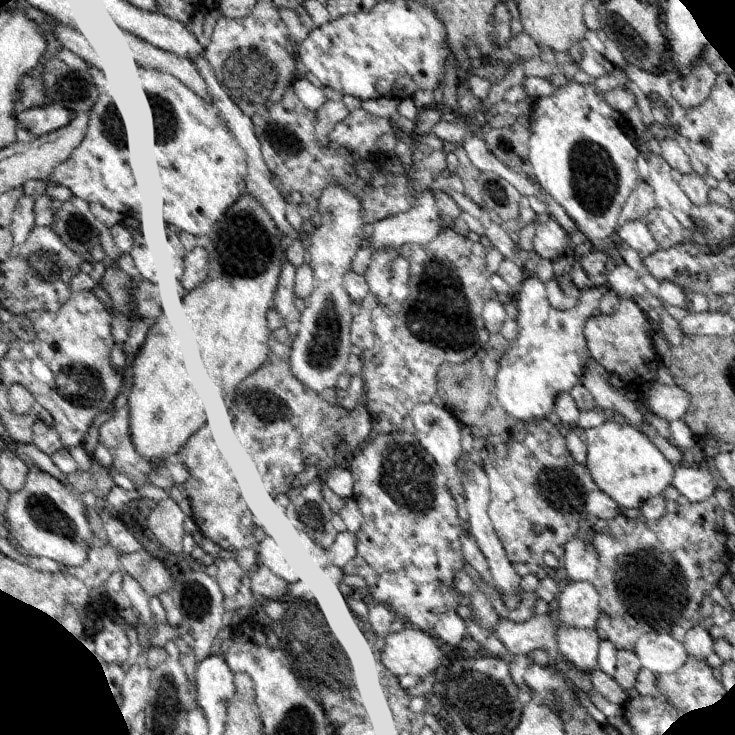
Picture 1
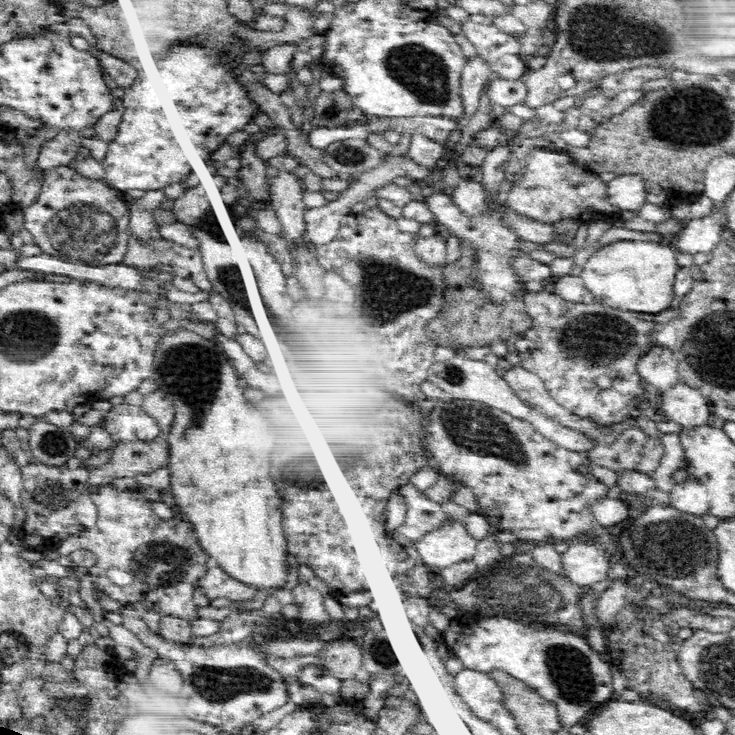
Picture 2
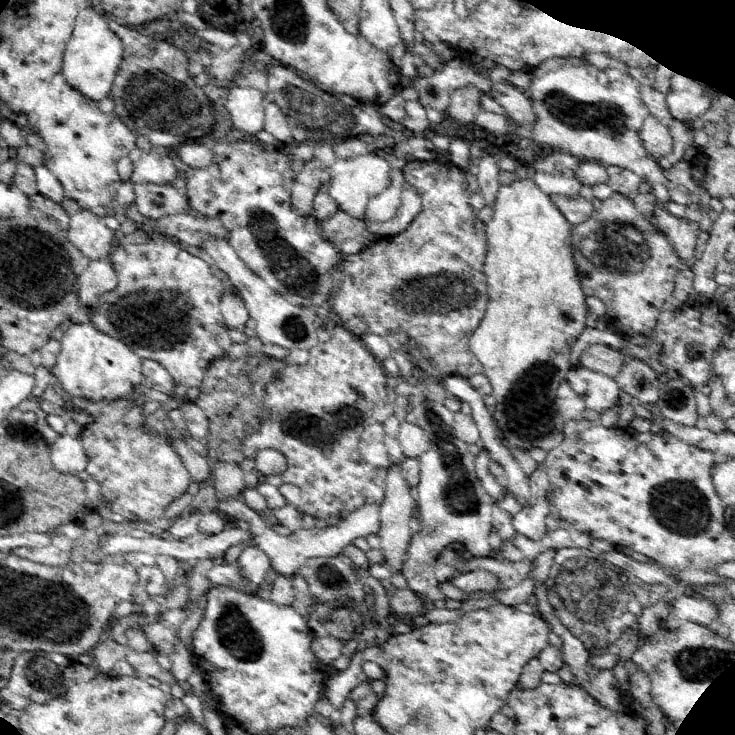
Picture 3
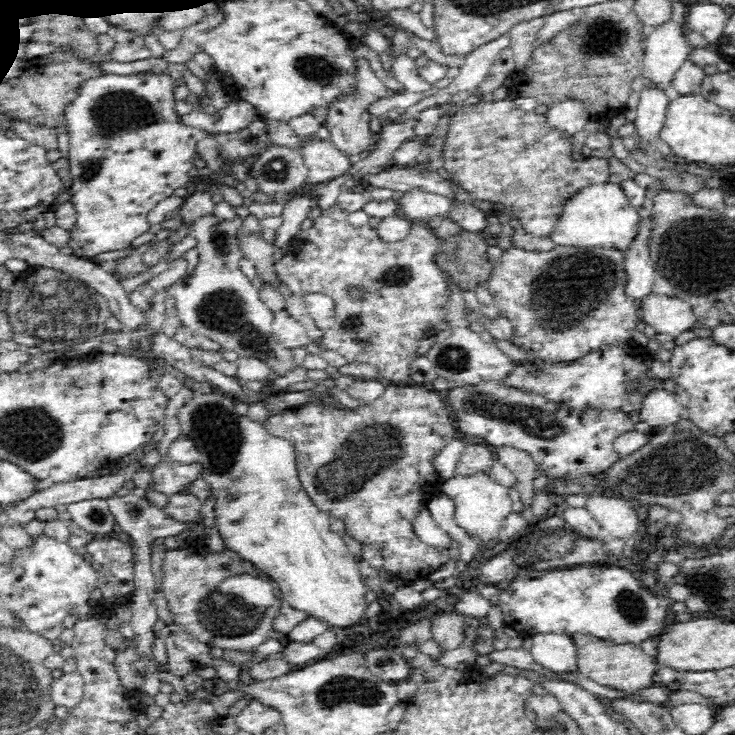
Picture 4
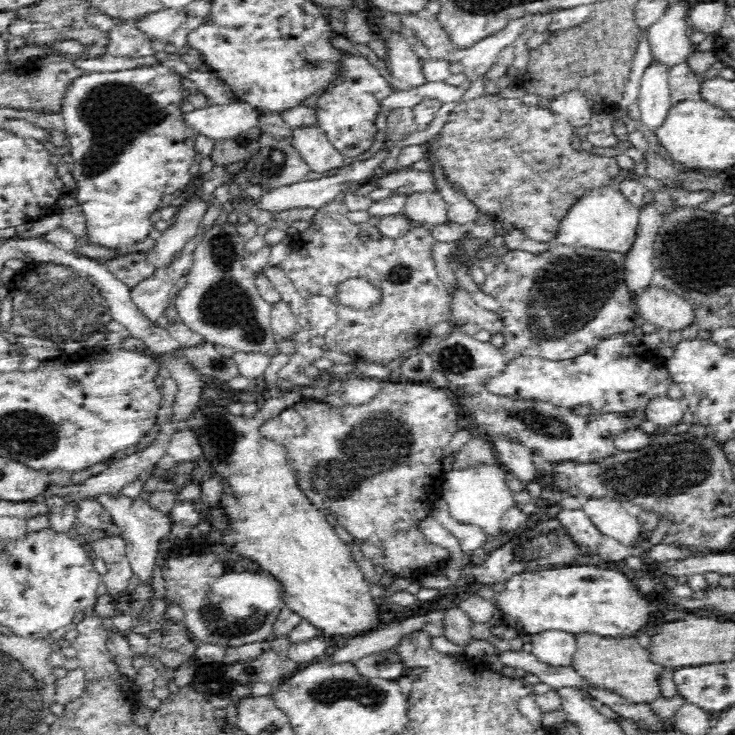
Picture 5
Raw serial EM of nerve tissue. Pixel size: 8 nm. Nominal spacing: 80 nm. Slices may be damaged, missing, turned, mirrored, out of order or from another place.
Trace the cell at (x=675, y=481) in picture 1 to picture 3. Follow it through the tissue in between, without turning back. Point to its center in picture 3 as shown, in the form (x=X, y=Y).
(x=15, y=387)

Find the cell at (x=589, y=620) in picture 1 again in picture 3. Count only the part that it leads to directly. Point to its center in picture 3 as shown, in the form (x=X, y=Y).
(x=89, y=231)

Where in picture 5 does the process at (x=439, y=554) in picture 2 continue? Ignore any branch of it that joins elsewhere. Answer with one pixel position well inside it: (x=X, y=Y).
(x=478, y=497)

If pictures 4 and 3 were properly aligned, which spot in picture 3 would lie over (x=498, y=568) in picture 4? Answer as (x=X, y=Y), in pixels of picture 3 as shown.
(x=375, y=128)

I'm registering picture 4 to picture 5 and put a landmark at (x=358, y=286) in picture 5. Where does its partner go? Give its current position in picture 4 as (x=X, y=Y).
(x=358, y=286)

